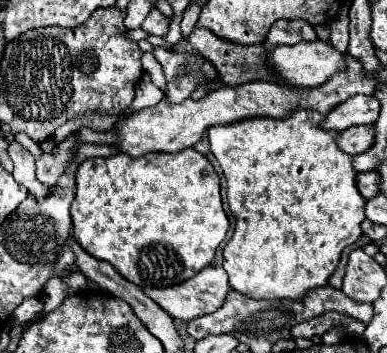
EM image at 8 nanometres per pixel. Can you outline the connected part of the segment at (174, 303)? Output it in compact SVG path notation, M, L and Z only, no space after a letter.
M204 267L200 273L196 273L192 279L180 283L180 285L174 285L174 287L166 287L166 289L156 289L156 287L146 287L144 293L154 299L170 317L174 319L182 319L182 321L192 321L196 317L202 317L202 315L208 315L208 313L214 313L216 309L222 307L224 299L226 299L226 293L230 291L230 285L228 285L228 275L222 267Z

